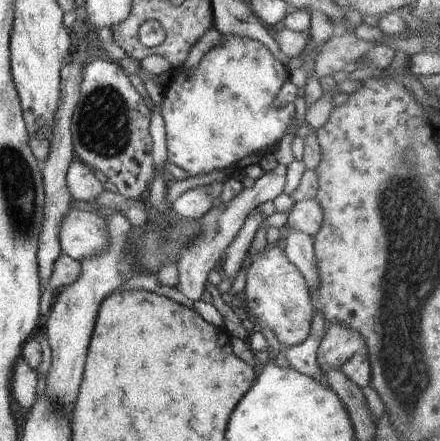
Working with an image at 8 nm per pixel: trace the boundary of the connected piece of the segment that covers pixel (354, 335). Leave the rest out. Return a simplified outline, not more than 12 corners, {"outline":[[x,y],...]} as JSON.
{"outline":[[329,325],[317,350],[323,374],[365,351],[359,332]]}

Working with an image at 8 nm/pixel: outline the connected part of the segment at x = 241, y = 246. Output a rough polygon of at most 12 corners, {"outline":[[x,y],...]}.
{"outline":[[252,210],[226,248],[223,269],[237,277],[255,233],[264,220]]}

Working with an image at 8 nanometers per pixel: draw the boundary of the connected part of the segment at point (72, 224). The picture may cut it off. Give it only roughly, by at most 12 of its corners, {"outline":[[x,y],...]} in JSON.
{"outline":[[70,208],[60,221],[62,253],[74,260],[108,248],[105,218]]}

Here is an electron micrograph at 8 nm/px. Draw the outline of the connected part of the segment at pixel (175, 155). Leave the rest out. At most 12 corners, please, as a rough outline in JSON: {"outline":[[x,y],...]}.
{"outline":[[224,35],[160,112],[167,162],[226,170],[296,134],[290,71]]}

